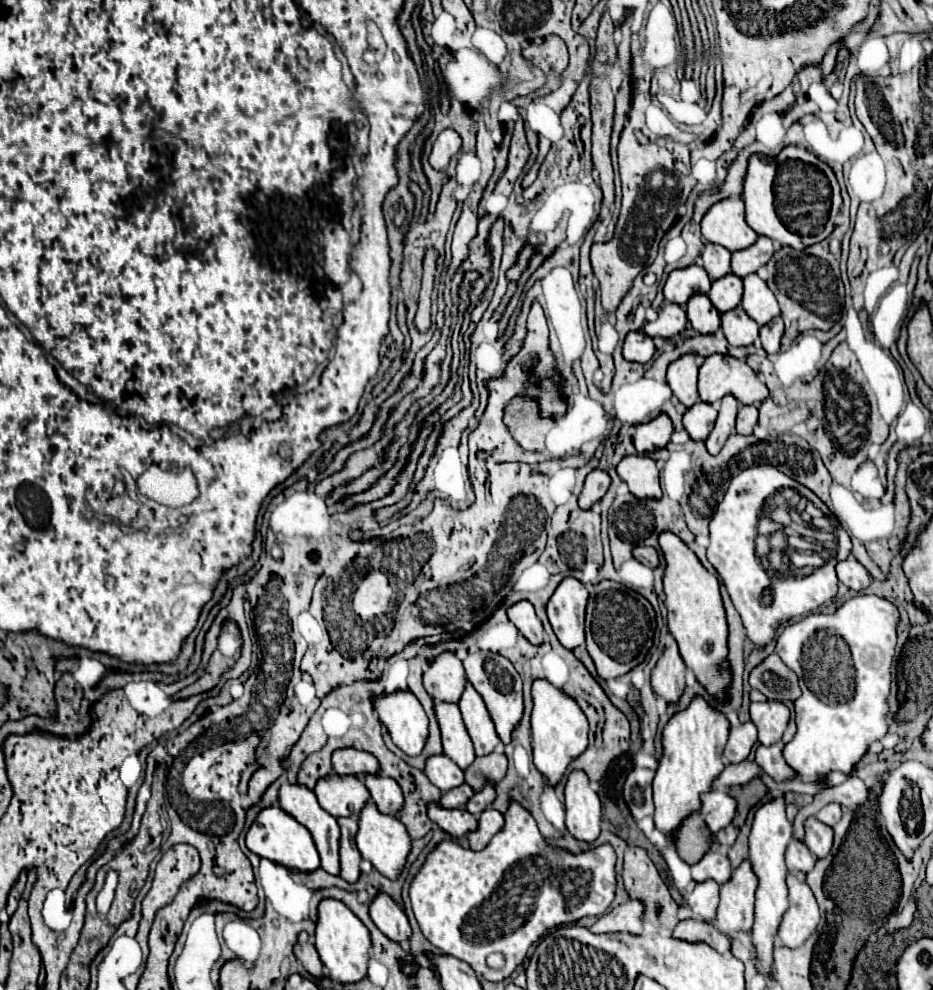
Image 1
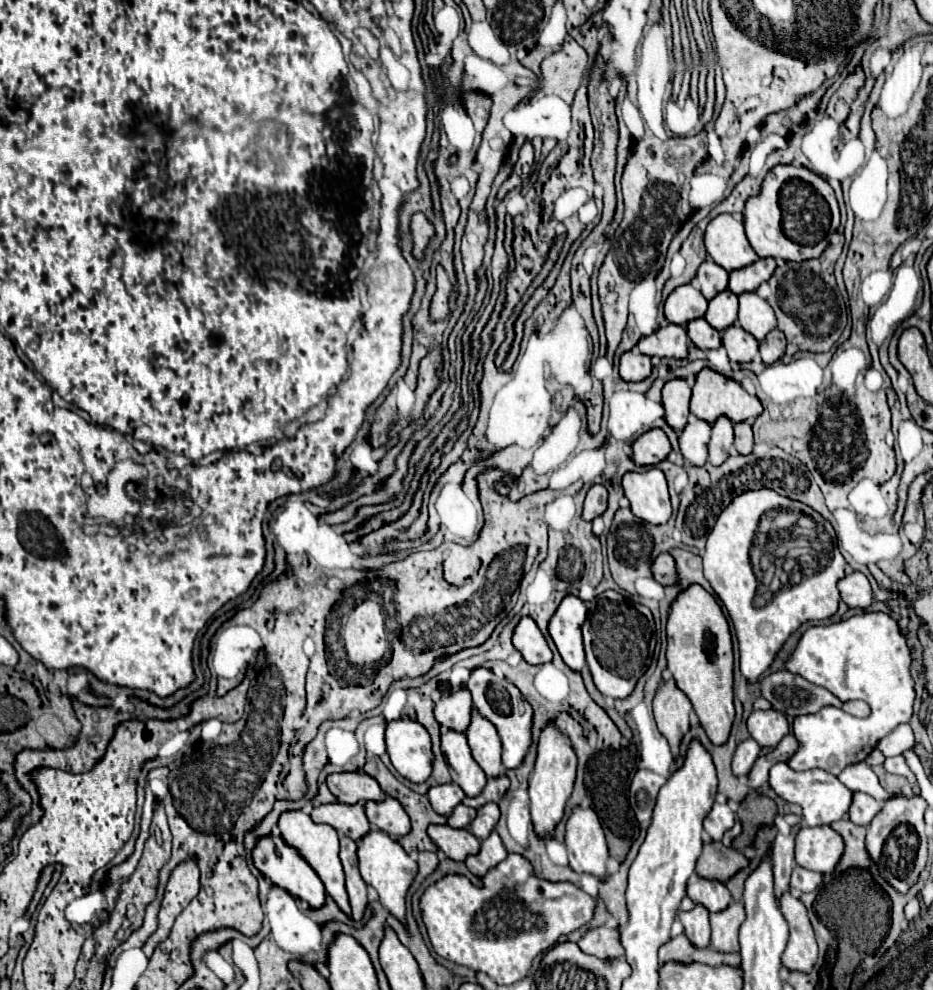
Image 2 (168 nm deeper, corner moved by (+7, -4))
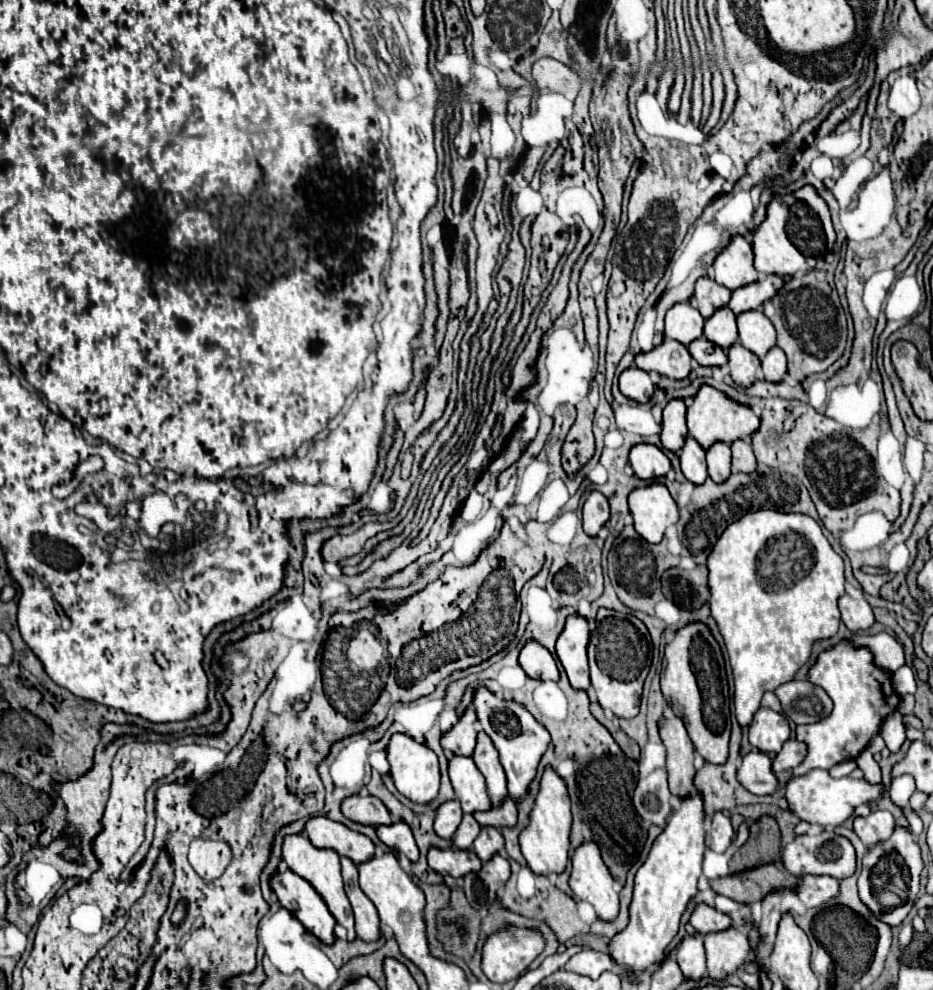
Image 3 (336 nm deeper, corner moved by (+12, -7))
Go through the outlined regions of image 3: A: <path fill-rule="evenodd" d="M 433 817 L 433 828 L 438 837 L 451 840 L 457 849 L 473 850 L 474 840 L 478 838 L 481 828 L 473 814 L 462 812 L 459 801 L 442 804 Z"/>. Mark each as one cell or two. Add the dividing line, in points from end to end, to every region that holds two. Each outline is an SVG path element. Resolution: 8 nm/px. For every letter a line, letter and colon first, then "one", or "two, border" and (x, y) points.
A: two, border (465, 814), (459, 822), (452, 840)

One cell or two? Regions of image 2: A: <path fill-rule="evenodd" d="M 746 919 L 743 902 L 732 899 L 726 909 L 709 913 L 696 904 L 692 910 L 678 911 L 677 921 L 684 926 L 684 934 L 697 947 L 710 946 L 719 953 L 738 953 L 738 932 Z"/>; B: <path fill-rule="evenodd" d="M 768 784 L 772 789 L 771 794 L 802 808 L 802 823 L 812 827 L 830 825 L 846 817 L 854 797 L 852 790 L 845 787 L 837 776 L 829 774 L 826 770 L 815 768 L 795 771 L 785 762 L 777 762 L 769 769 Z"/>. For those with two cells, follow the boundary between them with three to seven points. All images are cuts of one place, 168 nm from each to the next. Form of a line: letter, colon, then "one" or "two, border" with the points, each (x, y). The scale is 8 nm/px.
A: two, border (710, 913), (711, 929), (710, 944)
B: one

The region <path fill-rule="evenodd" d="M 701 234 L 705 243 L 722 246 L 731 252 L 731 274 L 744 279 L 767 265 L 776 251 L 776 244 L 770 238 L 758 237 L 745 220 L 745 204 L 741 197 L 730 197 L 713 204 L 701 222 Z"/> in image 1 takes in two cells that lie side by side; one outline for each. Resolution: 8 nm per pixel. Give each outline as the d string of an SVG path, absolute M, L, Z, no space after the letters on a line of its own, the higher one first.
M730 197L713 204L701 222L701 234L705 243L722 246L731 253L749 249L759 238L746 223L741 197Z
M759 237L749 249L731 253L731 274L744 279L756 273L758 268L767 265L776 251L776 244L770 238Z

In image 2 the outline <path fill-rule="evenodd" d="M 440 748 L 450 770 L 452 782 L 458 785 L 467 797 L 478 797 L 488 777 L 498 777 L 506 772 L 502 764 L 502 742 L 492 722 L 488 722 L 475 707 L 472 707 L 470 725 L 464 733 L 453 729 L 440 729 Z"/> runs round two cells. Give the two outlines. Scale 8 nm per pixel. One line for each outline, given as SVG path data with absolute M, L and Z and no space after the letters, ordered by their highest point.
M472 707L470 725L465 736L471 755L488 777L498 777L506 772L502 764L502 742L492 722L488 722L475 707Z
M441 728L440 748L448 764L452 782L455 782L467 797L478 797L487 783L488 776L471 755L465 733Z

